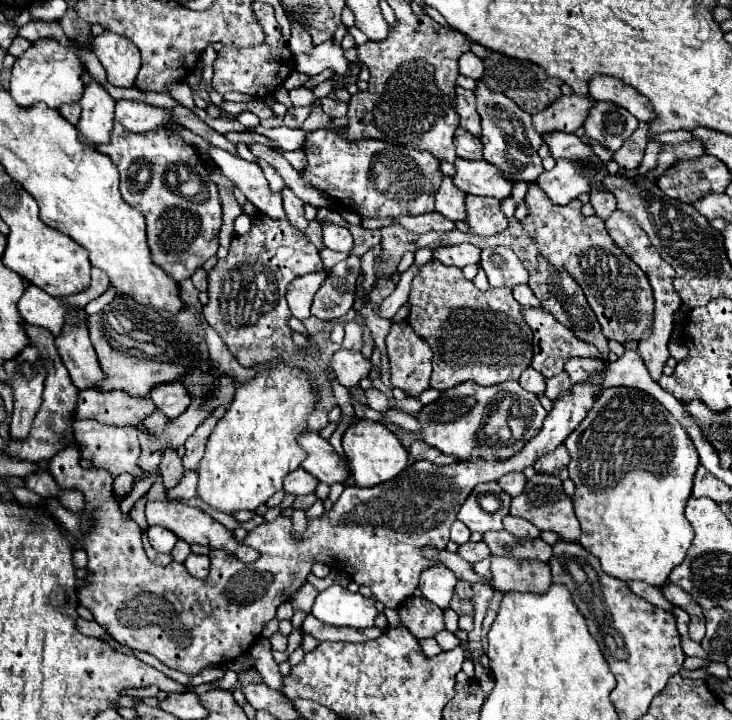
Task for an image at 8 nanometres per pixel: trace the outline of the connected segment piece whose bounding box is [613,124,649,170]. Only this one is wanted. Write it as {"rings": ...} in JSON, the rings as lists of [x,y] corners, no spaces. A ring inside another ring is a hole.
{"rings":[[[639,124],[639,128],[633,132],[633,136],[613,154],[613,160],[619,164],[619,168],[635,170],[641,164],[643,150],[647,146],[647,130],[649,130],[649,126]]]}

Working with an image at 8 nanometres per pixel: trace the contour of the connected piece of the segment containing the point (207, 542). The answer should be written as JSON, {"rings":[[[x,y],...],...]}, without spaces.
{"rings":[[[147,502],[145,506],[145,518],[147,518],[147,524],[153,526],[153,524],[159,524],[171,532],[175,532],[177,538],[189,542],[189,544],[203,544],[203,546],[209,546],[209,548],[221,548],[221,550],[229,550],[231,554],[237,554],[237,558],[241,558],[243,562],[253,562],[257,560],[257,552],[253,548],[247,548],[247,546],[241,546],[233,534],[217,520],[213,520],[209,514],[205,514],[203,510],[199,508],[191,508],[191,506],[185,506],[181,502]]]}

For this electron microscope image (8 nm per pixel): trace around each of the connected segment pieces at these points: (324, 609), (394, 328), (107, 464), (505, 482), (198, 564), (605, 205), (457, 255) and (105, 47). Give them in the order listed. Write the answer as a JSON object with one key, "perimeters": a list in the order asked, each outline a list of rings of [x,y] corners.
{"perimeters":[[[[329,586],[315,598],[311,614],[331,626],[367,628],[373,626],[379,610],[373,598],[363,598],[359,592],[349,592],[341,586]]],[[[393,322],[385,344],[391,362],[391,384],[395,388],[401,388],[413,398],[431,388],[433,352],[429,350],[429,344],[413,332],[409,322]]],[[[77,420],[73,424],[73,434],[75,434],[77,442],[81,444],[81,456],[89,458],[95,468],[103,468],[103,470],[111,472],[113,476],[117,476],[121,472],[139,476],[137,458],[141,454],[141,448],[139,448],[139,438],[137,438],[135,426],[113,428],[113,426],[105,426],[101,422],[97,422],[97,420]]],[[[513,472],[513,474],[505,474],[501,480],[499,480],[499,486],[509,494],[509,496],[519,496],[525,488],[525,474],[521,472]]],[[[189,554],[185,560],[185,568],[189,574],[195,578],[205,578],[209,574],[209,556],[199,556],[199,554]]],[[[591,192],[591,204],[601,220],[607,220],[613,214],[613,210],[617,210],[617,200],[609,192]]],[[[457,244],[457,246],[441,246],[433,250],[433,260],[445,264],[445,266],[457,266],[463,268],[467,264],[477,264],[479,262],[481,250],[473,244]]],[[[113,32],[93,38],[93,52],[107,72],[107,80],[119,88],[133,88],[141,68],[141,54],[133,42]]]]}

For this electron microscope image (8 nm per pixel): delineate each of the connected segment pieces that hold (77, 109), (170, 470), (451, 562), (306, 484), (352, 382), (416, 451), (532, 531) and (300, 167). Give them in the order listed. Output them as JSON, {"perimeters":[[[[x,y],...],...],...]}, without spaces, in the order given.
{"perimeters":[[[[79,104],[61,106],[61,108],[59,108],[59,112],[61,112],[61,116],[63,116],[65,120],[69,120],[71,124],[75,124],[75,126],[77,126],[77,122],[79,122],[79,116],[81,116],[81,106],[79,106]]],[[[165,450],[161,466],[159,466],[159,472],[161,472],[161,478],[163,478],[163,486],[173,488],[173,486],[179,484],[179,480],[183,478],[183,474],[187,470],[183,468],[181,458],[179,458],[179,454],[175,450]]],[[[431,546],[423,548],[421,554],[423,554],[427,560],[437,560],[437,562],[441,562],[443,566],[447,566],[447,568],[457,576],[457,580],[465,580],[465,582],[469,582],[469,584],[481,582],[481,584],[487,584],[487,586],[493,588],[491,580],[485,580],[485,578],[477,576],[475,570],[473,570],[473,566],[471,566],[467,560],[463,560],[459,554],[451,554],[451,552],[447,552],[447,550],[437,550],[437,548],[431,548]]],[[[297,468],[295,472],[287,474],[283,480],[283,490],[293,496],[311,494],[311,492],[315,492],[315,488],[317,488],[317,480],[309,472],[305,472],[303,468]]],[[[353,350],[335,352],[331,366],[337,374],[339,384],[343,384],[345,388],[355,388],[361,382],[361,378],[369,376],[371,372],[371,360],[365,358],[361,352]]],[[[423,440],[413,442],[411,448],[409,448],[409,452],[411,452],[413,460],[429,460],[429,462],[433,462],[433,464],[437,464],[437,466],[447,466],[447,464],[459,462],[459,458],[455,458],[455,456],[451,458],[451,456],[447,456],[447,454],[441,454],[437,448],[431,448],[431,446],[425,444]]],[[[505,516],[503,518],[503,526],[507,532],[511,532],[513,536],[519,538],[537,538],[539,530],[525,518],[515,518],[515,516]]],[[[303,148],[293,151],[285,151],[283,156],[296,170],[300,172],[302,172],[307,165],[307,159]]]]}

